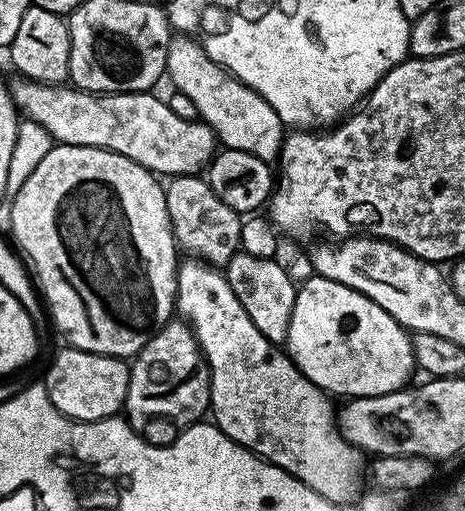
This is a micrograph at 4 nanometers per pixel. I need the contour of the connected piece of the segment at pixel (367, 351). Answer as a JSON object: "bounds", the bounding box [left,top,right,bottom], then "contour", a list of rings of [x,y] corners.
{"bounds":[285,276,417,400],"contour":[[[318,276],[310,277],[311,278],[305,279],[304,282],[301,282],[301,285],[296,289],[295,299],[293,300],[293,316],[289,316],[289,332],[287,333],[285,352],[291,357],[296,368],[299,369],[310,382],[317,384],[317,388],[321,388],[324,392],[332,396],[344,394],[342,397],[347,400],[352,398],[385,396],[389,392],[397,392],[398,390],[404,389],[404,387],[414,379],[411,377],[417,374],[411,334],[403,329],[401,323],[397,320],[393,320],[393,316],[389,316],[389,312],[385,312],[385,308],[381,308],[381,304],[373,304],[373,300],[369,300],[361,292],[357,292],[345,284],[337,284],[337,280],[329,280],[328,278],[320,278]]]}

